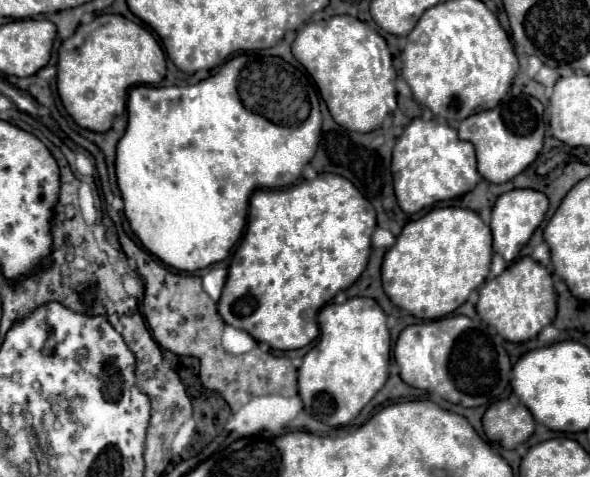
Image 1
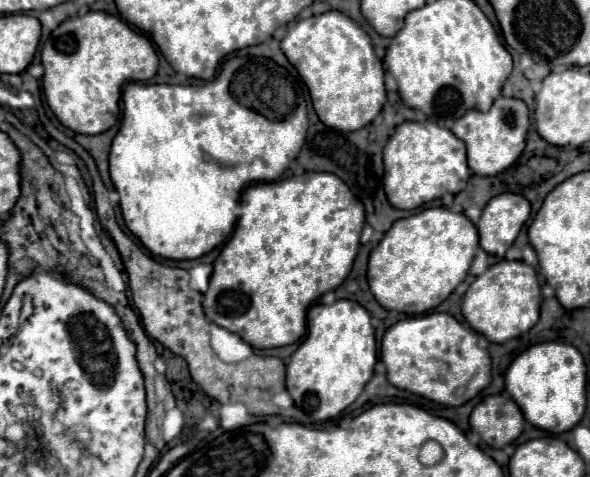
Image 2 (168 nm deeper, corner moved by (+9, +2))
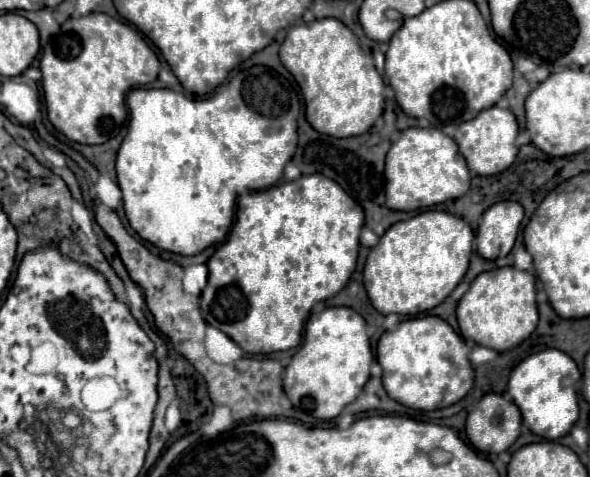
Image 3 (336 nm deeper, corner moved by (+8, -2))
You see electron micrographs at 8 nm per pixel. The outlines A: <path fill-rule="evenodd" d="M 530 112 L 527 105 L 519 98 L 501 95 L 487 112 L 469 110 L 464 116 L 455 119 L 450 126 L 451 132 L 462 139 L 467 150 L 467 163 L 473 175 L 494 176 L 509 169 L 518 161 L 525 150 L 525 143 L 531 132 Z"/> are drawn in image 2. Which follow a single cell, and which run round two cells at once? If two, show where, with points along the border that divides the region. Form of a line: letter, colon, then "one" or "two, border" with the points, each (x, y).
A: one

